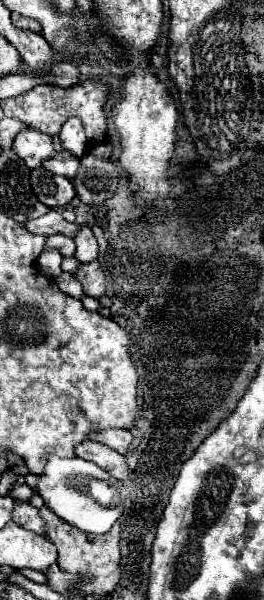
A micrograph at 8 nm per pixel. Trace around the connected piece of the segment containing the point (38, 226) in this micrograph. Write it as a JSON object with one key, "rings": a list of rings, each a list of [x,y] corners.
{"rings":[[[50,211],[38,219],[30,219],[24,223],[26,229],[30,229],[30,233],[38,233],[38,235],[66,235],[66,237],[76,237],[78,233],[78,223],[68,223],[58,211]]]}

